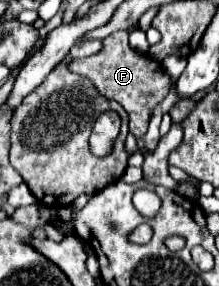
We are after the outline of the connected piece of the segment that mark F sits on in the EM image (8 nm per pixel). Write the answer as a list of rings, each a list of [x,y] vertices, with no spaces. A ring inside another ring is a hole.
[[[127,30],[113,32],[109,38],[103,40],[101,52],[93,54],[89,58],[71,60],[67,64],[67,68],[83,78],[89,78],[101,96],[123,104],[123,108],[129,114],[129,132],[137,140],[141,140],[145,136],[153,108],[167,96],[167,92],[173,86],[173,80],[169,78],[169,74],[165,74],[165,70],[161,68],[161,64],[157,60],[149,58],[147,54],[137,54],[135,50],[131,50]],[[129,100],[131,100],[131,106],[129,106]]]

